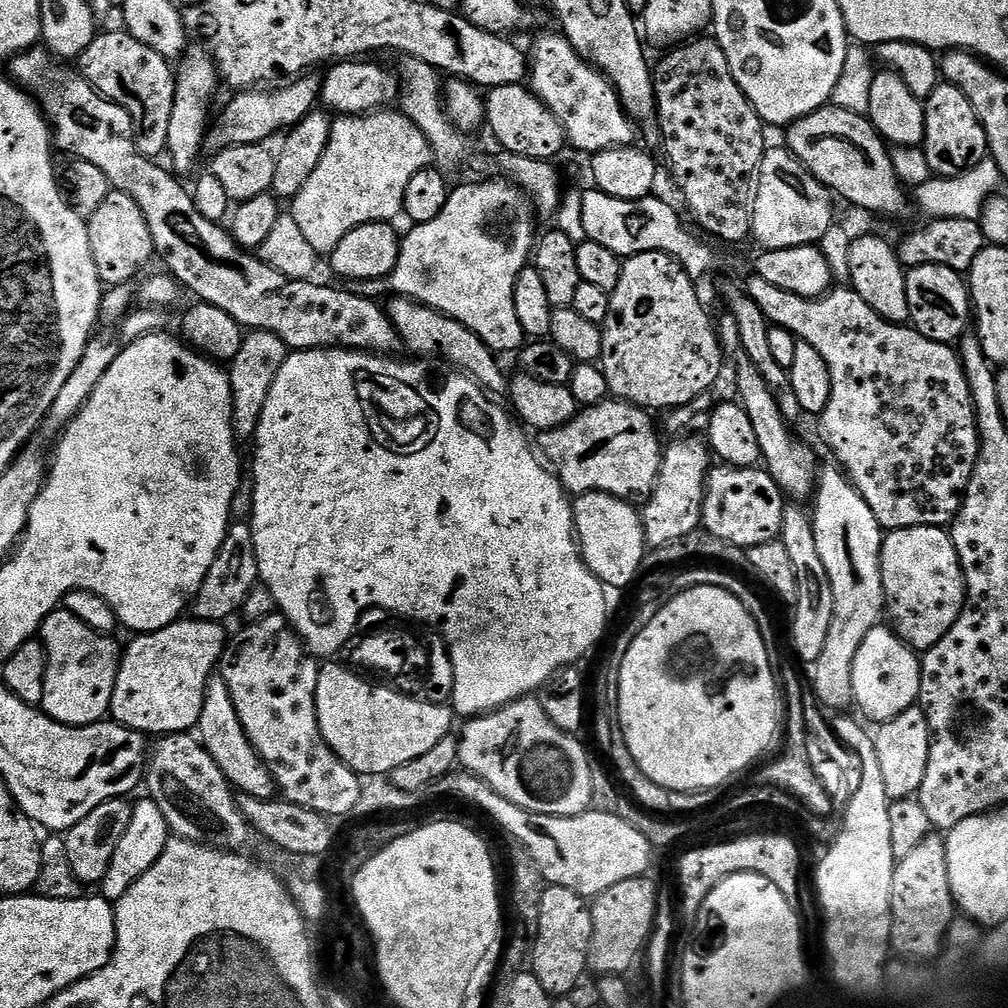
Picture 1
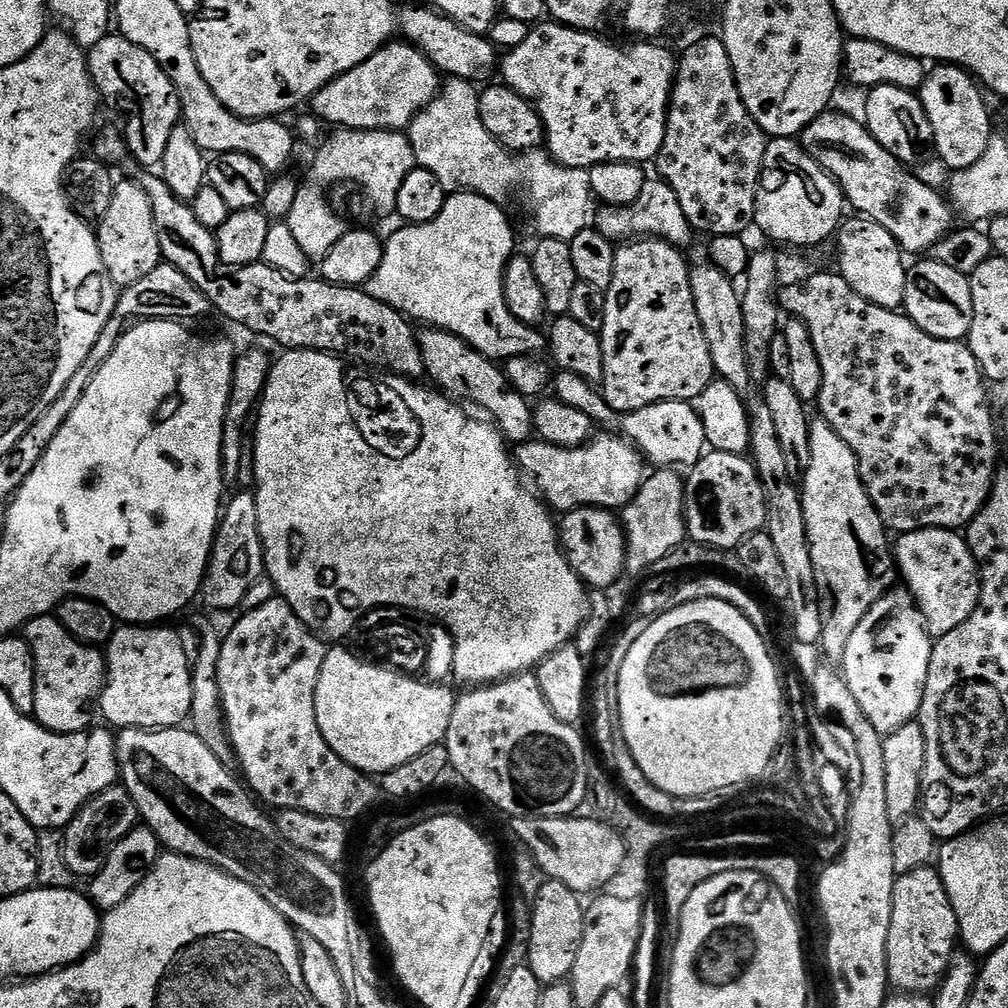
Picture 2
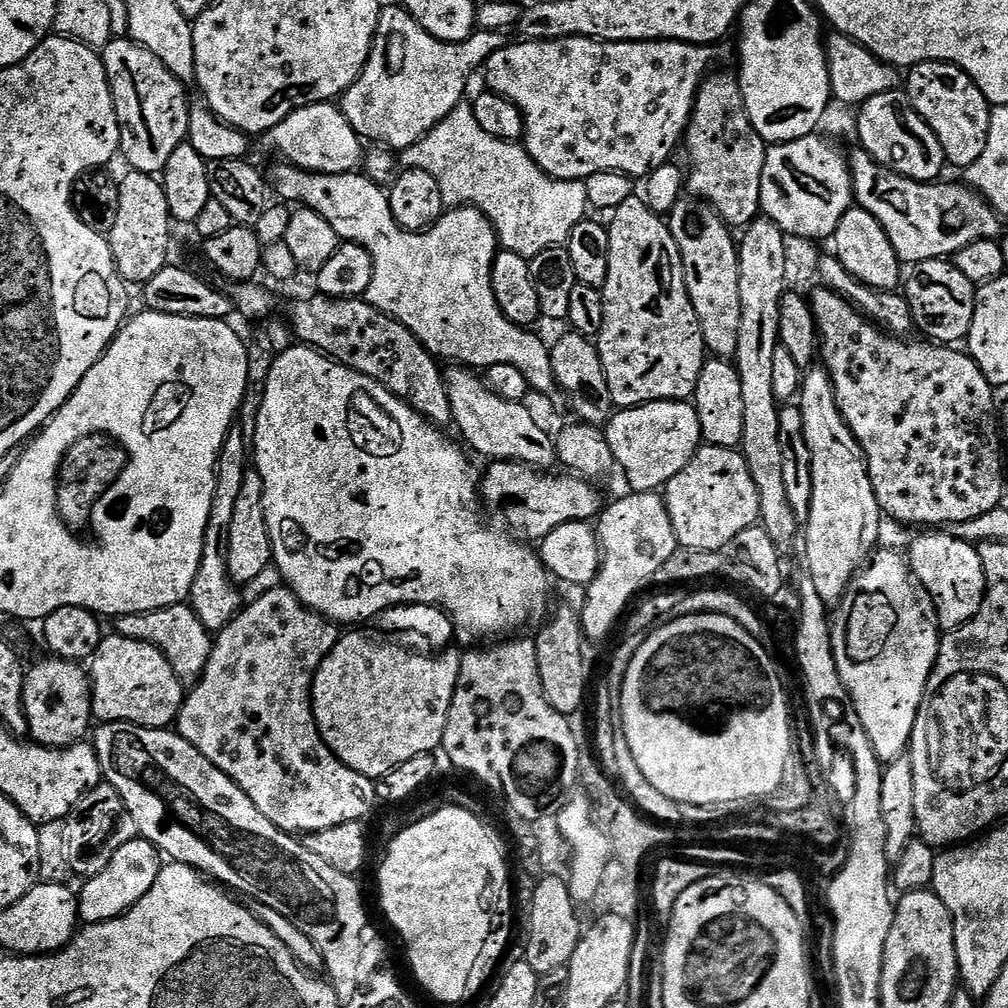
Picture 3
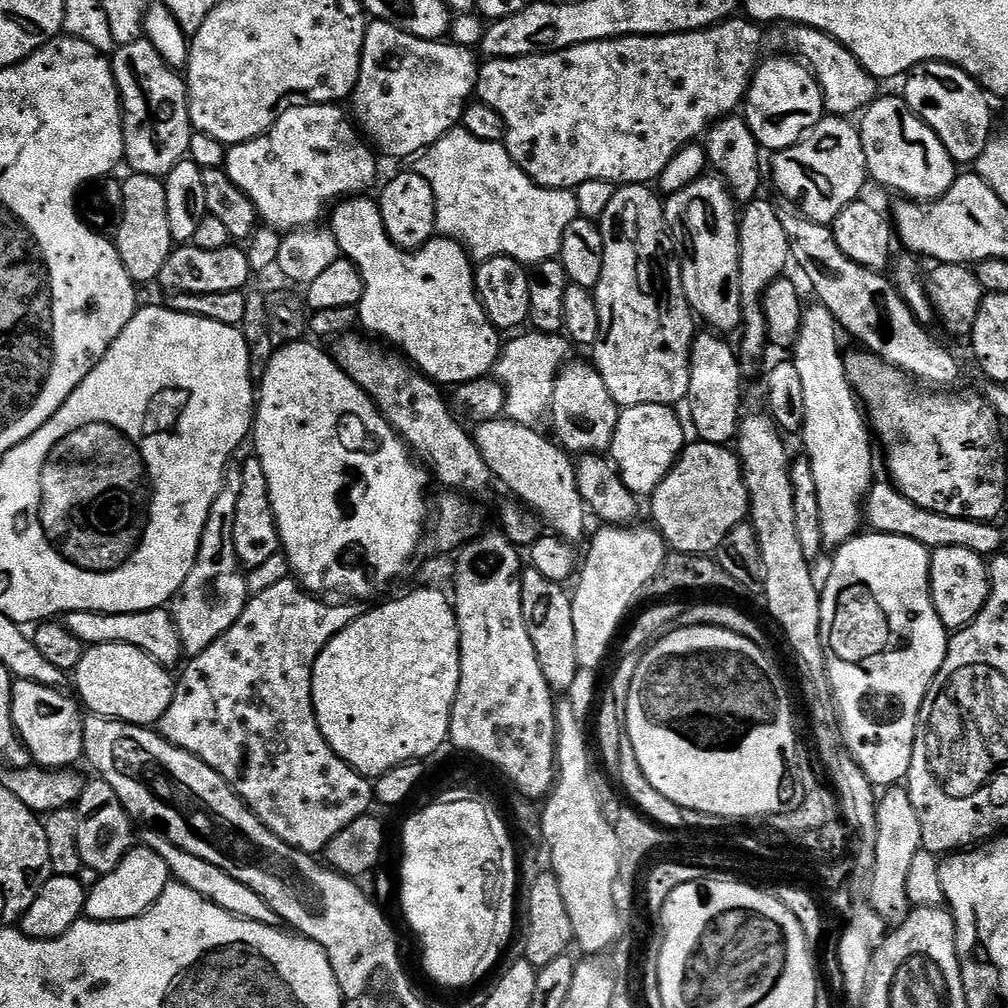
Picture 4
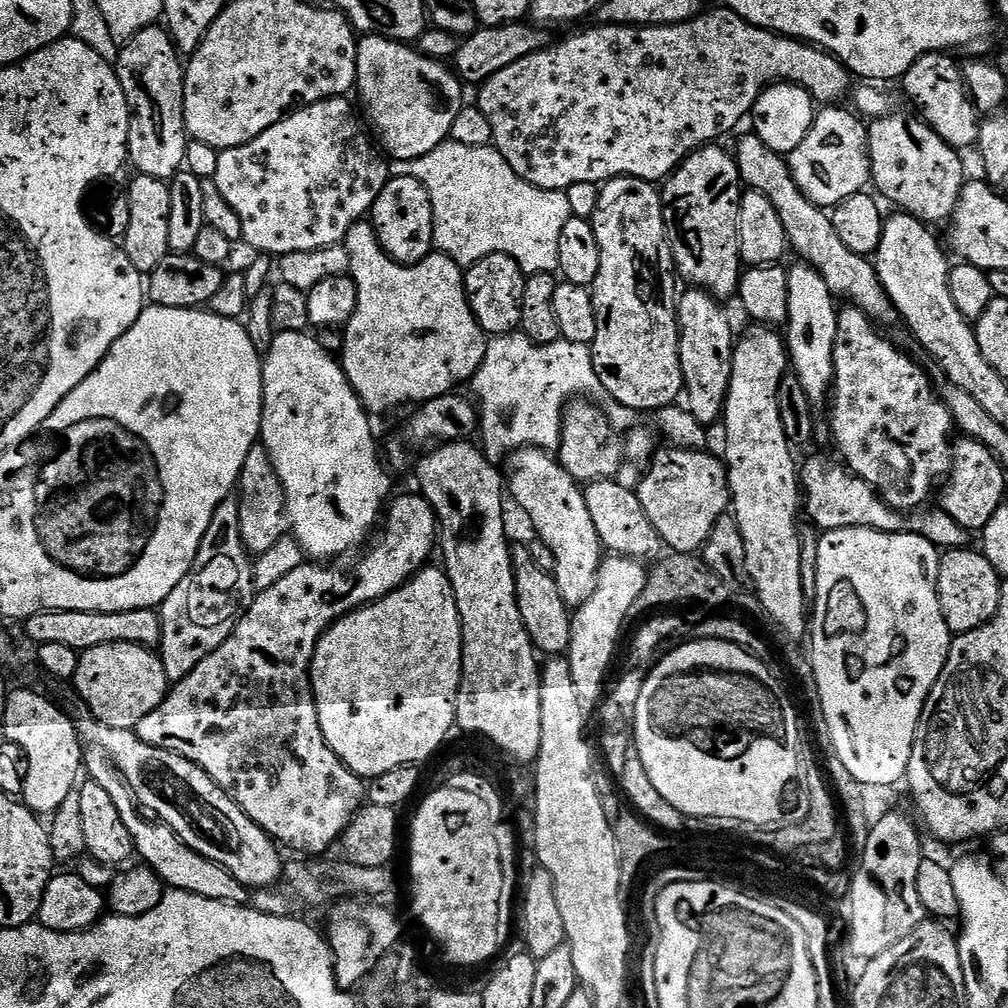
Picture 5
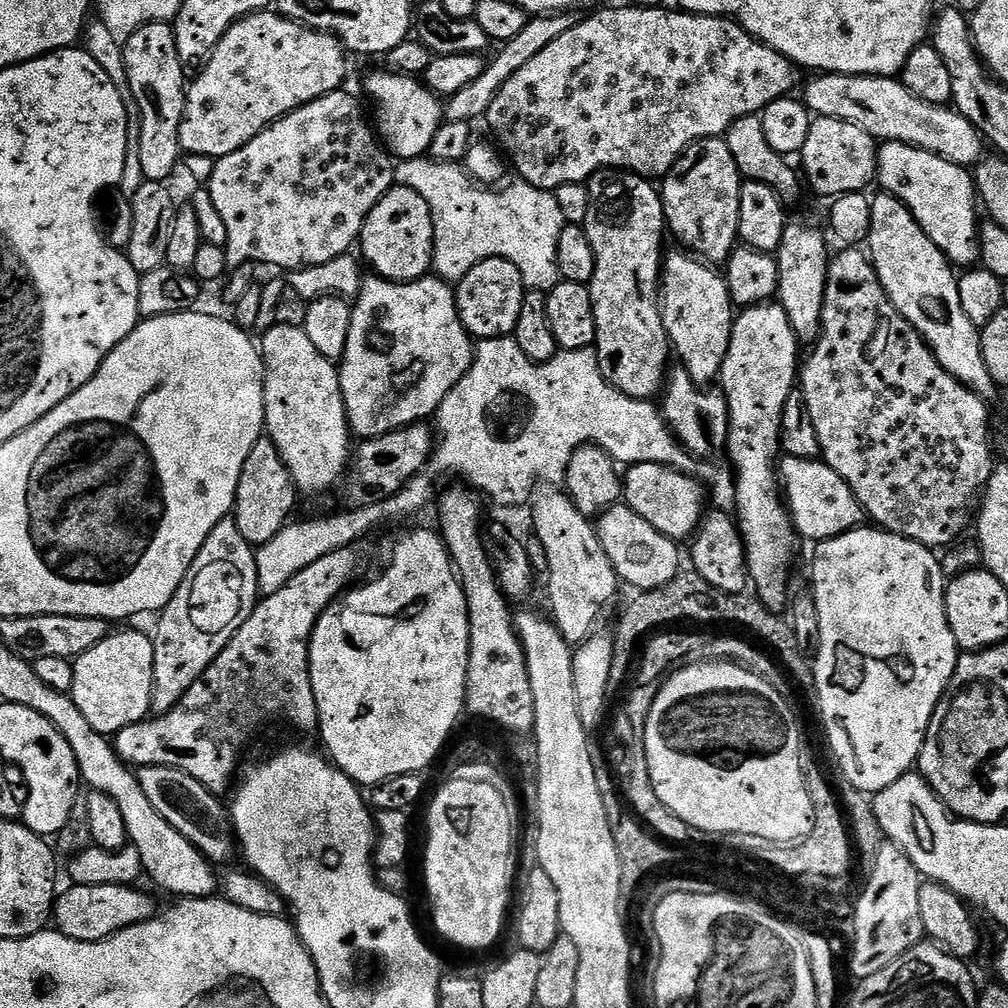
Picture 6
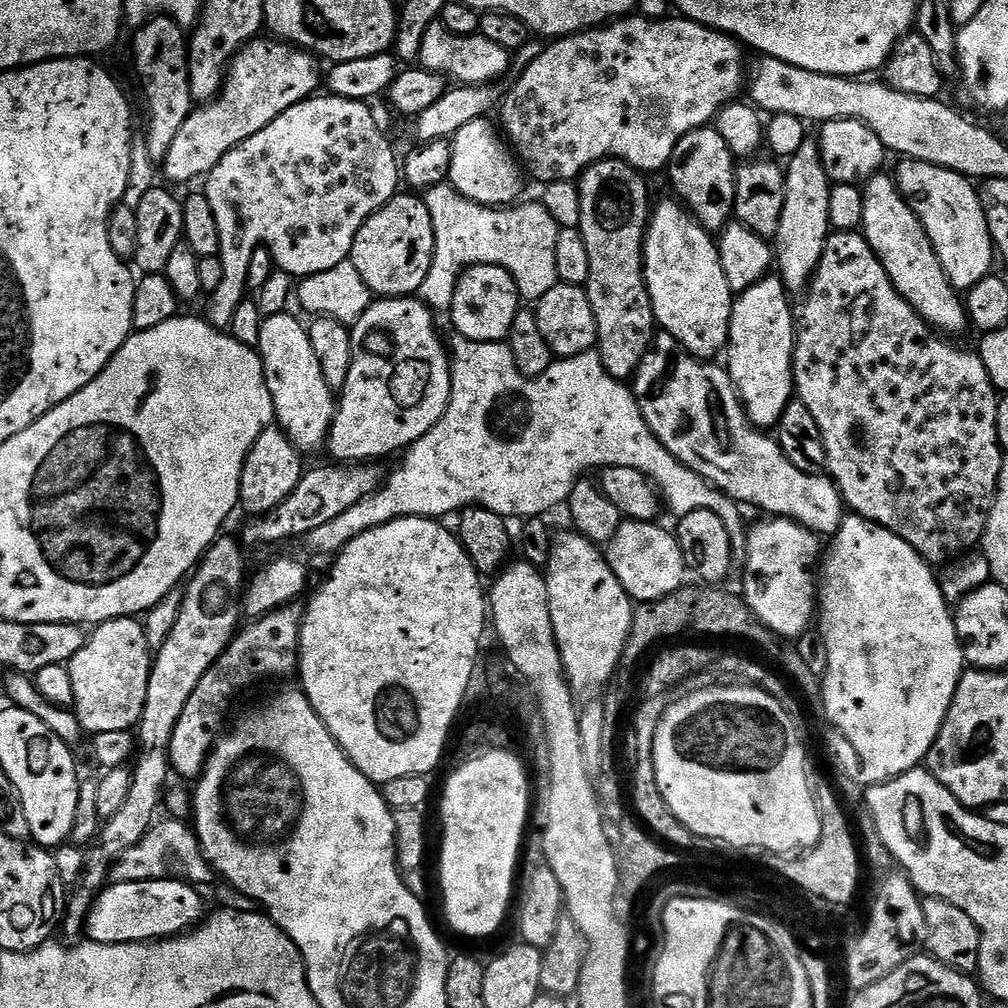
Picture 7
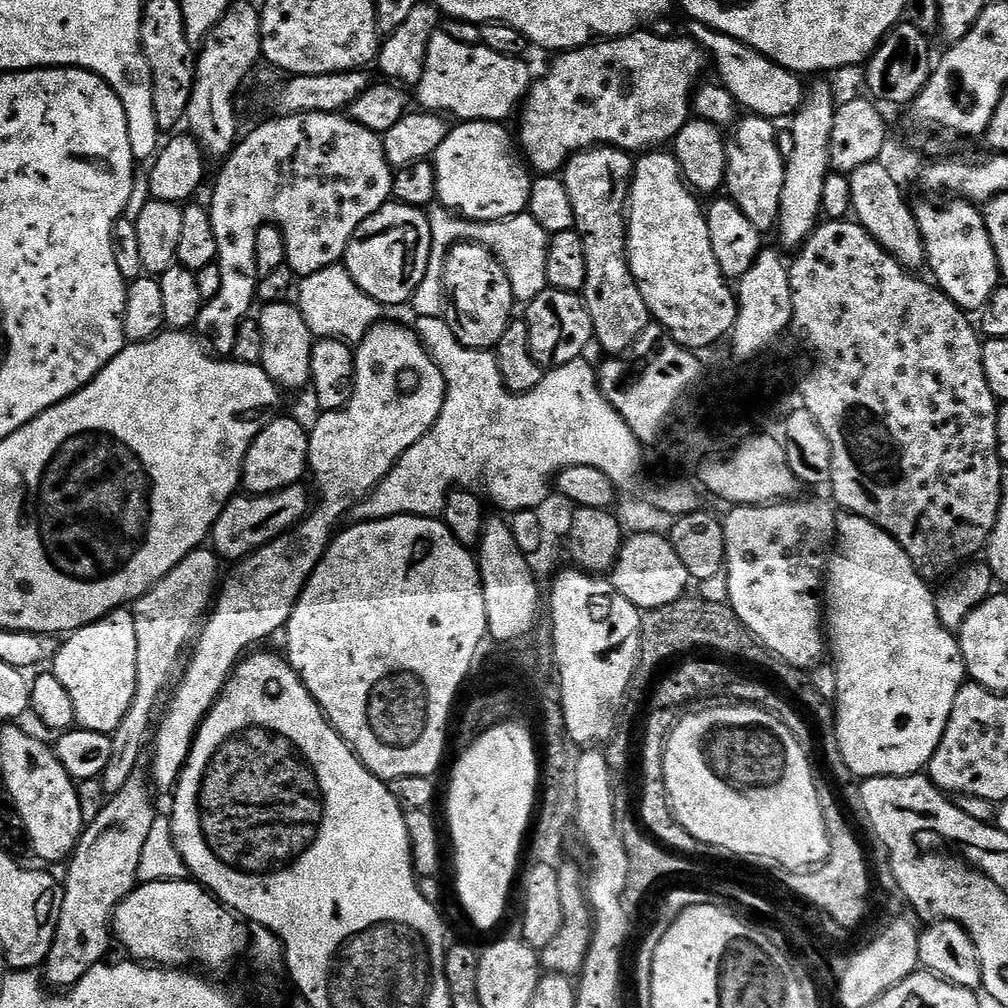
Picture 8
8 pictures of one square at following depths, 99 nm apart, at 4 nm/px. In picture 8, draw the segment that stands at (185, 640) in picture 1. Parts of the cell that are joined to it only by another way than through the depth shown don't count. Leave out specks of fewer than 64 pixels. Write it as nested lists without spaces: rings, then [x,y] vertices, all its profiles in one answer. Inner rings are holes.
[[[131,611],[109,612],[93,624],[71,633],[65,640],[68,641],[57,647],[50,671],[70,693],[76,724],[91,732],[115,732],[118,722],[126,718],[130,702],[134,702],[134,686],[138,678],[138,637],[134,635]]]

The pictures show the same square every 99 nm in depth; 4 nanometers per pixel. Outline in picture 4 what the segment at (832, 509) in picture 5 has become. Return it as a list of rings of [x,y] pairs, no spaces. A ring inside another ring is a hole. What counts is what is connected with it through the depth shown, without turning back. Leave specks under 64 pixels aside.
[[[891,482],[873,483],[864,497],[862,520],[871,531],[882,534],[894,534],[898,538],[914,538],[922,546],[930,550],[958,546],[966,550],[974,550],[982,557],[991,558],[1001,551],[1004,536],[995,527],[995,523],[986,520],[967,520],[966,518],[950,518],[946,514],[934,514],[934,510],[922,510],[922,506],[914,506],[908,498],[901,495]]]

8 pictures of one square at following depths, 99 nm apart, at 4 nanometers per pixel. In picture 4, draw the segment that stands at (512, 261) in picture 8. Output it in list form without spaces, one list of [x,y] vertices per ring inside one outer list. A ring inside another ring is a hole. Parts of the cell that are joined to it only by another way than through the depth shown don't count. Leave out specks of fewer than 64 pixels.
[[[463,126],[420,152],[410,168],[434,190],[437,233],[460,241],[476,262],[495,256],[509,256],[525,266],[555,260],[566,226],[580,216],[575,191],[538,186],[512,161],[503,143],[482,142]]]

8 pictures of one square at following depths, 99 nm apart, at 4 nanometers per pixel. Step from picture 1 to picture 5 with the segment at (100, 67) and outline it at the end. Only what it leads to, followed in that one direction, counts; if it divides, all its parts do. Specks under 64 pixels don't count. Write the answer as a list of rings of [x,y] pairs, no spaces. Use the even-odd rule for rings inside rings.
[[[167,27],[143,28],[134,34],[134,38],[130,38],[130,42],[119,49],[114,67],[128,99],[128,110],[132,113],[132,125],[128,131],[131,167],[136,167],[139,175],[171,181],[185,167],[184,155],[190,137],[184,125],[185,65]]]

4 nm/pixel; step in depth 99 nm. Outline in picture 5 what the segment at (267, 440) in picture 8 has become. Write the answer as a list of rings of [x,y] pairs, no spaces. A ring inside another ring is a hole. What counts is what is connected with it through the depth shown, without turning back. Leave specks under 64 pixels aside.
[[[257,442],[250,450],[250,454],[246,454],[246,462],[242,462],[238,499],[240,501],[238,526],[242,534],[242,542],[244,549],[253,557],[266,554],[266,550],[273,549],[283,536],[289,535],[288,503],[284,497],[284,487],[263,443]]]

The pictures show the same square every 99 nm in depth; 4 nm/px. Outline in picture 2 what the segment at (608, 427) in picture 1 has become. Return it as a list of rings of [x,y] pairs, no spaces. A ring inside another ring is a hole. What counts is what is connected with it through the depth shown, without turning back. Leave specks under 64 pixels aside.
[[[600,430],[592,439],[576,448],[563,448],[543,442],[524,442],[515,449],[514,463],[525,477],[528,476],[536,483],[535,491],[539,493],[545,504],[553,513],[563,514],[573,512],[575,508],[606,508],[609,510],[623,510],[638,494],[638,490],[646,479],[646,461],[639,450],[631,442],[619,434],[608,430]]]

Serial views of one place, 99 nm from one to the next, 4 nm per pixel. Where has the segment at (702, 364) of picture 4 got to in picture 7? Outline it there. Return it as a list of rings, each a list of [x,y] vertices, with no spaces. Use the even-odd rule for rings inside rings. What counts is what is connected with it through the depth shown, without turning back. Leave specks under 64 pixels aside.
[[[679,199],[664,200],[650,212],[648,230],[644,233],[644,281],[650,294],[657,325],[663,331],[678,338],[680,347],[691,356],[711,361],[728,347],[728,331],[732,325],[732,301],[734,294],[722,271],[720,249],[713,233],[696,222],[692,213]]]

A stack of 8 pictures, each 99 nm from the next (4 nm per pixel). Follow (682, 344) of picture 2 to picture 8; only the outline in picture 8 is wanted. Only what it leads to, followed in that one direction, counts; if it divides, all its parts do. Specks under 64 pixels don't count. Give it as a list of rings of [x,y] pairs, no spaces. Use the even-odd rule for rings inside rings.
[[[607,146],[574,153],[562,169],[562,179],[570,194],[570,206],[574,206],[576,215],[574,231],[582,238],[582,246],[586,246],[584,305],[592,319],[595,343],[600,343],[608,354],[623,354],[650,323],[642,290],[638,290],[628,265],[626,209],[633,171],[634,160],[629,153]]]

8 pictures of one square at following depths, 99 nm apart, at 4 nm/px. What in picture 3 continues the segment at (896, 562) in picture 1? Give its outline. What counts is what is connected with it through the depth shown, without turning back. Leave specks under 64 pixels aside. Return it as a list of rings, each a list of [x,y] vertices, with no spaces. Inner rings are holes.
[[[944,530],[925,532],[928,533],[918,537],[909,548],[906,548],[908,564],[930,594],[941,629],[961,628],[963,624],[976,617],[978,610],[982,610],[982,602],[988,589],[979,547],[959,540]]]

